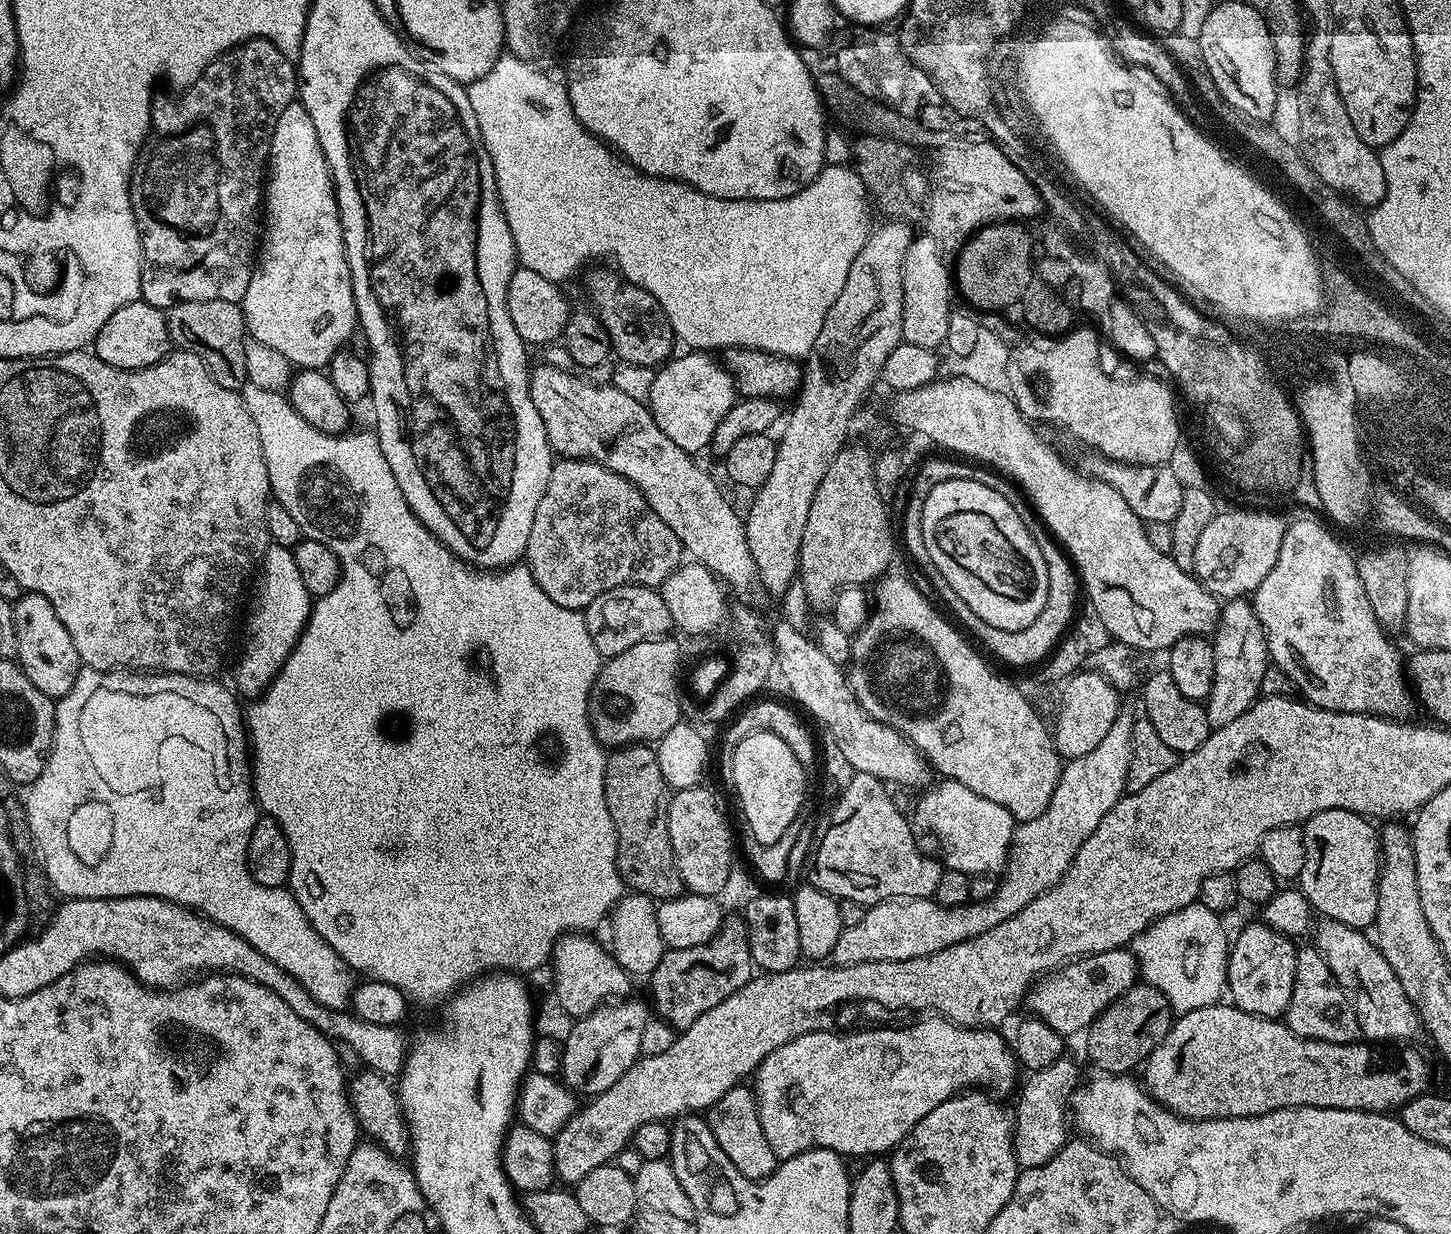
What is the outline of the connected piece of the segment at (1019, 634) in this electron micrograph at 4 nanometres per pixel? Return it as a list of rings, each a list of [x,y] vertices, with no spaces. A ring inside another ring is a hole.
[[[960,458],[948,459],[952,460],[928,460],[917,470],[917,480],[912,484],[912,501],[904,508],[904,544],[908,547],[913,562],[924,571],[925,578],[936,587],[937,594],[944,599],[945,606],[1002,663],[1009,664],[1012,668],[1028,668],[1031,664],[1036,663],[1039,665],[1041,662],[1047,661],[1048,657],[1052,655],[1056,645],[1064,639],[1074,617],[1077,615],[1078,603],[1076,604],[1076,599],[1079,596],[1081,599],[1082,585],[1076,565],[1072,563],[1068,553],[1064,551],[1056,537],[1049,532],[1048,527],[1044,525],[1044,521],[1037,516],[1036,510],[1032,507],[1028,497],[1009,477],[993,470],[991,467],[981,466],[976,462],[965,462]],[[947,480],[973,480],[974,482],[982,482],[982,486],[990,486],[994,490],[998,490],[998,494],[1002,494],[1002,498],[1006,498],[1006,502],[1010,502],[1010,506],[1014,506],[1014,510],[1018,510],[1018,518],[1022,518],[1022,522],[1026,522],[1026,530],[1030,530],[1034,542],[1038,542],[1038,550],[1042,550],[1042,558],[1046,562],[1049,590],[1046,606],[1042,606],[1038,618],[1034,618],[1034,622],[1030,622],[1030,626],[1011,632],[1010,630],[998,630],[998,626],[990,626],[986,622],[982,622],[982,618],[978,618],[978,614],[971,612],[966,606],[966,602],[962,602],[962,598],[958,598],[958,594],[954,594],[954,590],[950,590],[950,582],[946,582],[946,578],[942,578],[942,574],[938,574],[938,566],[934,566],[934,562],[930,558],[930,550],[926,550],[926,538],[922,538],[920,505],[926,502],[930,490],[934,490],[934,486],[938,486],[938,482],[946,482]]]

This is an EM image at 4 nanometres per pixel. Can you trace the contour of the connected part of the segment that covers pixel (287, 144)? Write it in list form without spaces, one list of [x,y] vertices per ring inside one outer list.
[[[299,102],[286,106],[282,118],[278,118],[274,126],[266,165],[266,187],[262,192],[262,212],[262,247],[242,301],[247,335],[278,350],[278,354],[286,357],[297,369],[323,369],[334,354],[351,341],[358,328],[358,317],[336,186],[318,142],[318,130],[314,130],[310,114],[306,114]]]

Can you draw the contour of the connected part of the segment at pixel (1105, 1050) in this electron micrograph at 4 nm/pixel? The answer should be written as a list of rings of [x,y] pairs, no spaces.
[[[1137,982],[1132,985],[1130,990],[1126,990],[1126,994],[1122,994],[1113,1004],[1102,1013],[1097,1020],[1093,1022],[1086,1030],[1086,1037],[1088,1036],[1088,1056],[1093,1060],[1094,1063],[1100,1067],[1099,1071],[1104,1074],[1128,1074],[1133,1070],[1131,1068],[1139,1069],[1143,1065],[1144,1061],[1148,1059],[1148,1053],[1152,1052],[1155,1048],[1160,1045],[1161,1042],[1166,1038],[1166,1034],[1172,1028],[1172,1021],[1174,1019],[1174,1013],[1170,1002],[1166,998],[1166,994],[1162,994],[1162,990],[1158,990],[1154,986],[1145,984],[1143,982]]]

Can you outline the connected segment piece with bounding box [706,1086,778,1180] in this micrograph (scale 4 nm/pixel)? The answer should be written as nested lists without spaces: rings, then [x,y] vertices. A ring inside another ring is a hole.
[[[744,1087],[731,1088],[717,1104],[707,1109],[706,1119],[714,1138],[718,1138],[718,1146],[722,1146],[726,1158],[732,1160],[732,1167],[746,1178],[764,1180],[775,1170],[778,1161],[774,1150],[770,1150],[770,1142],[766,1142],[766,1134],[762,1134],[756,1093],[751,1087]]]

